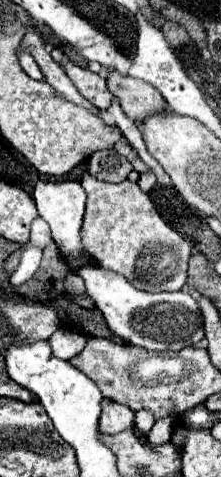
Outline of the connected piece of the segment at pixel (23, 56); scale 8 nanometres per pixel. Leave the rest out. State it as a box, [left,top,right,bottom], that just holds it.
[17,51,43,79]

